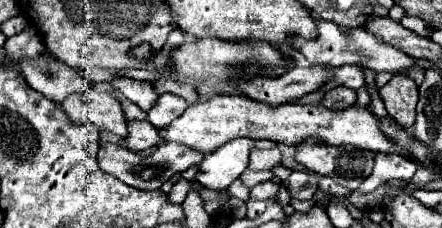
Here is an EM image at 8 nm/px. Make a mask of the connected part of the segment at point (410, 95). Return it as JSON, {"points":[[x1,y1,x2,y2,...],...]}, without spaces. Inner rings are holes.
{"points":[[393,76,383,88,379,88,379,96,383,98,389,116,401,128,413,126,417,106,417,84,411,78]]}

